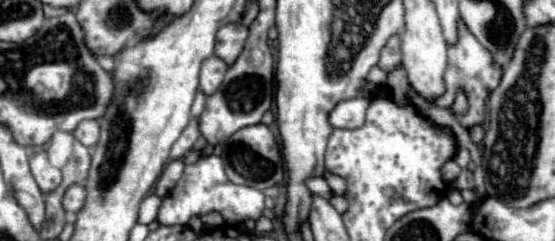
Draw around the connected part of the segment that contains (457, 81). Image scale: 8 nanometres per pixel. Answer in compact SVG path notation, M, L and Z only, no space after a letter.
M463 19L457 21L457 33L459 33L459 39L449 49L449 65L447 65L447 71L445 71L445 93L439 95L439 97L435 97L431 103L437 105L437 107L443 107L447 111L451 111L457 93L463 91L465 97L467 97L469 109L465 113L453 113L451 111L451 115L457 117L457 121L465 129L471 129L475 125L483 125L483 121L485 121L485 103L487 103L491 91L499 87L501 77L503 77L503 69L495 63L493 53L487 47L483 47L477 41L477 37L467 29L467 25L463 23Z

